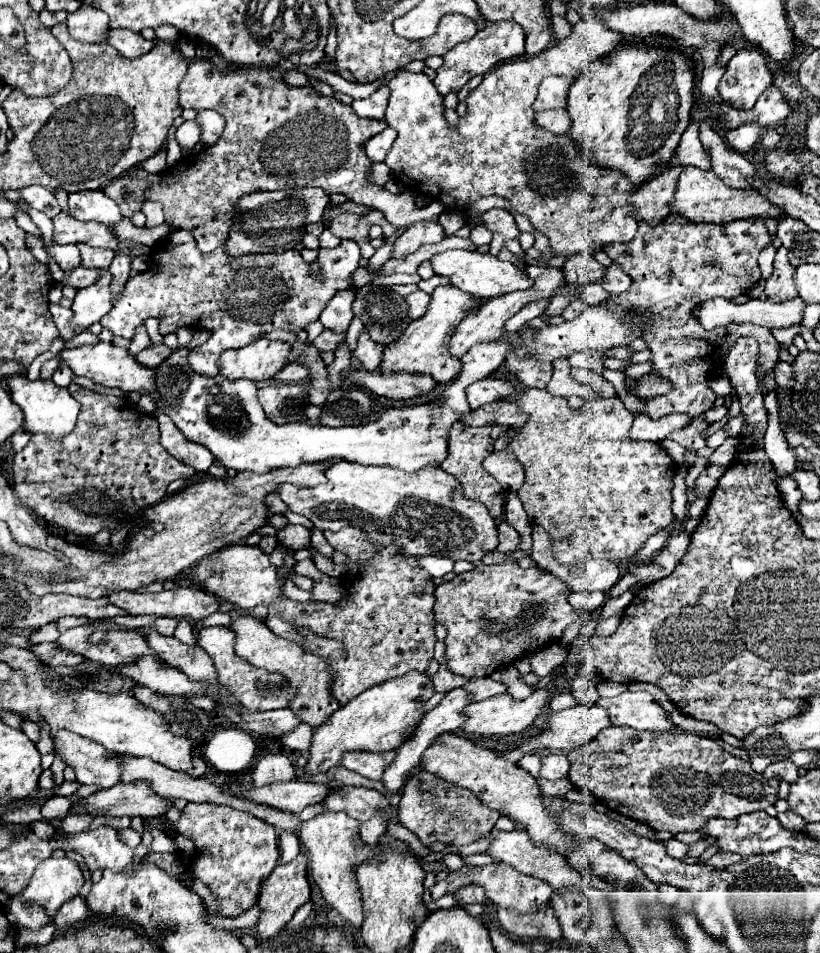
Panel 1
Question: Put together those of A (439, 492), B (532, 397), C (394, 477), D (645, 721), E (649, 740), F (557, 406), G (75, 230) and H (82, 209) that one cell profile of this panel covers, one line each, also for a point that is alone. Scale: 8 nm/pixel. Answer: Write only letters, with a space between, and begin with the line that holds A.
A C
B F
D
E
G
H

